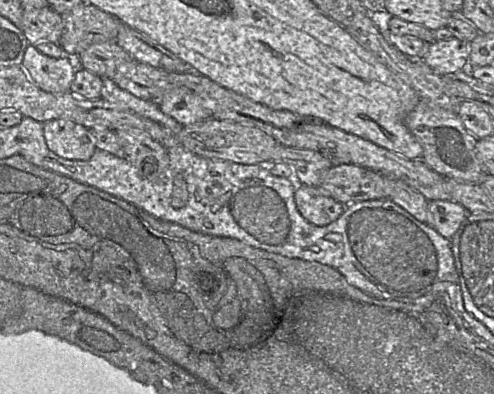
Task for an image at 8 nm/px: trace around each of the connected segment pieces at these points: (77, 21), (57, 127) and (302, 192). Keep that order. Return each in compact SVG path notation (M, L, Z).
M86 3L76 9L72 9L67 15L60 15L64 22L64 29L60 38L60 44L67 54L77 55L84 49L95 43L115 42L119 30L124 24L115 16Z
M67 119L43 123L48 148L68 160L88 160L97 150L91 129Z
M297 186L294 197L300 214L319 227L337 220L346 208L320 188Z

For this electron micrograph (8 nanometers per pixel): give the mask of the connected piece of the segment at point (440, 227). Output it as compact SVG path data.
M443 200L430 202L430 213L432 227L447 239L454 236L469 215L461 204Z

